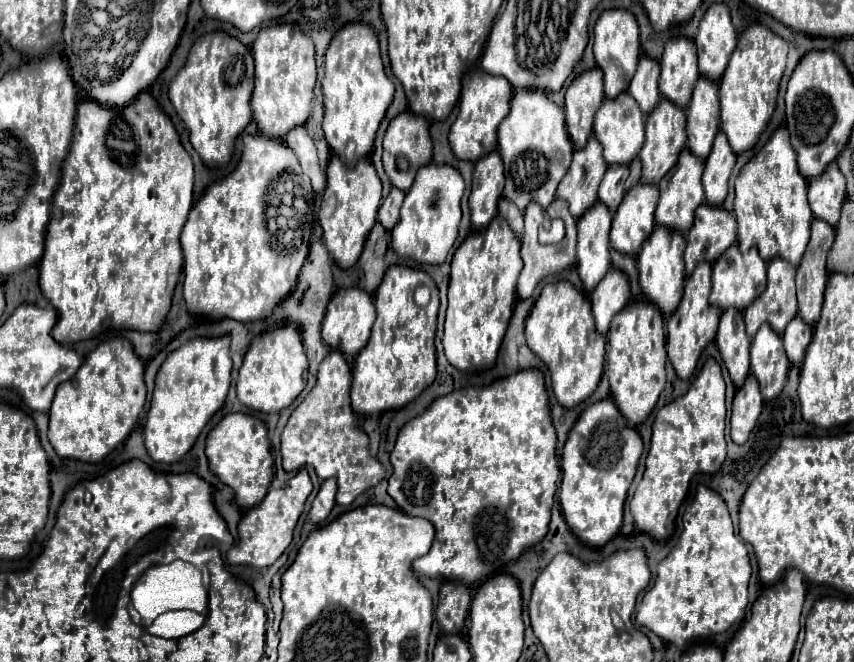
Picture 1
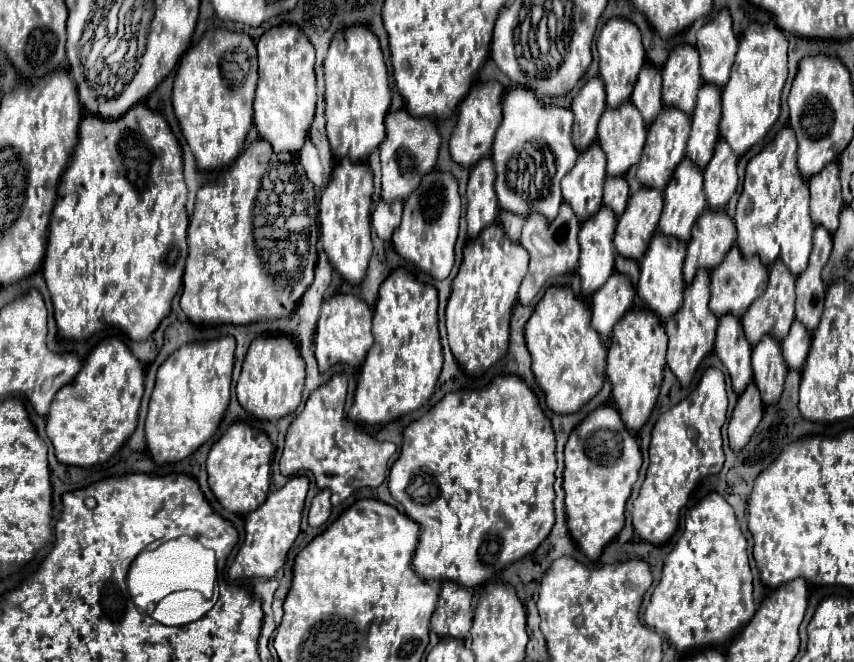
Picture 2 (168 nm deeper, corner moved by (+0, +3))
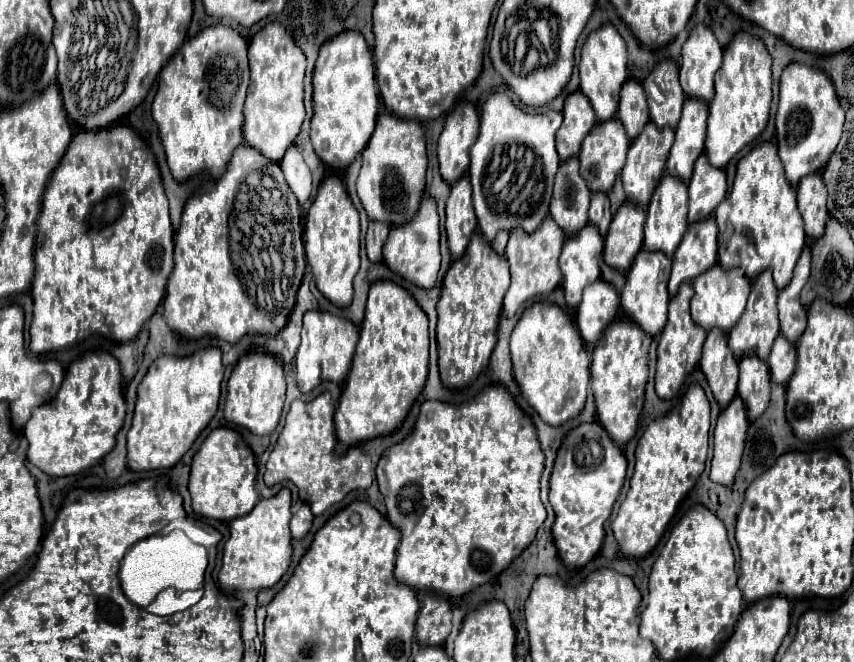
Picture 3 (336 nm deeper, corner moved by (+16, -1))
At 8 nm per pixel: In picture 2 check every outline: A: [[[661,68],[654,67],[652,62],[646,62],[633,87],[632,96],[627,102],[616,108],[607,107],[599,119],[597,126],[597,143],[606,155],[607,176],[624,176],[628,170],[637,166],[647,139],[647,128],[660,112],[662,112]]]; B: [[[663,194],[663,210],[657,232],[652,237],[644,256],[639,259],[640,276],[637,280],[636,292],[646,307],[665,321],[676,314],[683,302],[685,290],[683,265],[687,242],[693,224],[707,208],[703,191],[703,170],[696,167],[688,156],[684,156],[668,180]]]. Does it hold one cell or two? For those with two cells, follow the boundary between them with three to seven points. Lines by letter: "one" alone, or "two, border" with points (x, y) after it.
A: two, border (628, 100), (641, 115), (643, 123), (647, 127)
B: two, border (657, 232), (671, 235), (686, 242)

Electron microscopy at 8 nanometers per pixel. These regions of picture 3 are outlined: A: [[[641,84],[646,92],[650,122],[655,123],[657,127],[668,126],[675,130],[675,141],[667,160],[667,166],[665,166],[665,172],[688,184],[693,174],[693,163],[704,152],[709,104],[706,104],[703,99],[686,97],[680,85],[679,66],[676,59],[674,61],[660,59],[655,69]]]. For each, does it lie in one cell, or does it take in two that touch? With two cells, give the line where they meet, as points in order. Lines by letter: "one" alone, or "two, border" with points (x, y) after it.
A: two, border (686, 97), (680, 113), (675, 129)

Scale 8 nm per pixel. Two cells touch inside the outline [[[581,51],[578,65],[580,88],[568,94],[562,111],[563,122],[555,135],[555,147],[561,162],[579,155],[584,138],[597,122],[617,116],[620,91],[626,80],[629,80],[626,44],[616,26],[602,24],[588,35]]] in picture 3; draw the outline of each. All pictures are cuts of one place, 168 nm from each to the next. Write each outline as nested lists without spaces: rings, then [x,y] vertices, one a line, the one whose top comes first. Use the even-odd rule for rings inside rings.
[[[605,23],[588,35],[581,51],[580,64],[578,65],[578,71],[580,71],[579,90],[591,103],[597,122],[615,118],[621,88],[626,80],[629,80],[627,49],[624,38],[621,37],[616,26]]]
[[[580,90],[568,94],[562,114],[563,122],[555,135],[561,162],[579,155],[584,138],[597,123],[591,103]]]

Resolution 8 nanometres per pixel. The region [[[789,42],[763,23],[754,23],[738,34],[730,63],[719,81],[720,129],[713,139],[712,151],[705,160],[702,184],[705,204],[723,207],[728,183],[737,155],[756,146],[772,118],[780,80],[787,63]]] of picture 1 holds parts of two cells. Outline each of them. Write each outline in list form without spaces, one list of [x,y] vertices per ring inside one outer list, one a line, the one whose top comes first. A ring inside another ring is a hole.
[[[754,23],[738,34],[730,63],[719,81],[720,129],[736,155],[754,148],[767,129],[787,63],[788,43],[763,23]]]
[[[718,131],[701,175],[706,205],[723,207],[724,199],[728,194],[728,178],[736,160],[737,155],[735,150],[732,150],[726,134]]]

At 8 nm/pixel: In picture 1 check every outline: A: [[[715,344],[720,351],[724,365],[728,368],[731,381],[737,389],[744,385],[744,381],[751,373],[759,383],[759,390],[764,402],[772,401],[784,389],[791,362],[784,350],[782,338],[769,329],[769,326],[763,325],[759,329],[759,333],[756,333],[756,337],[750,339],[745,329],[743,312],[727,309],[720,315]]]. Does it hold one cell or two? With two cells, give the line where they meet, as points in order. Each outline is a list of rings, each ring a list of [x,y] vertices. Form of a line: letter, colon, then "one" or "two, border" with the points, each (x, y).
A: two, border (751, 339), (748, 350), (750, 373)

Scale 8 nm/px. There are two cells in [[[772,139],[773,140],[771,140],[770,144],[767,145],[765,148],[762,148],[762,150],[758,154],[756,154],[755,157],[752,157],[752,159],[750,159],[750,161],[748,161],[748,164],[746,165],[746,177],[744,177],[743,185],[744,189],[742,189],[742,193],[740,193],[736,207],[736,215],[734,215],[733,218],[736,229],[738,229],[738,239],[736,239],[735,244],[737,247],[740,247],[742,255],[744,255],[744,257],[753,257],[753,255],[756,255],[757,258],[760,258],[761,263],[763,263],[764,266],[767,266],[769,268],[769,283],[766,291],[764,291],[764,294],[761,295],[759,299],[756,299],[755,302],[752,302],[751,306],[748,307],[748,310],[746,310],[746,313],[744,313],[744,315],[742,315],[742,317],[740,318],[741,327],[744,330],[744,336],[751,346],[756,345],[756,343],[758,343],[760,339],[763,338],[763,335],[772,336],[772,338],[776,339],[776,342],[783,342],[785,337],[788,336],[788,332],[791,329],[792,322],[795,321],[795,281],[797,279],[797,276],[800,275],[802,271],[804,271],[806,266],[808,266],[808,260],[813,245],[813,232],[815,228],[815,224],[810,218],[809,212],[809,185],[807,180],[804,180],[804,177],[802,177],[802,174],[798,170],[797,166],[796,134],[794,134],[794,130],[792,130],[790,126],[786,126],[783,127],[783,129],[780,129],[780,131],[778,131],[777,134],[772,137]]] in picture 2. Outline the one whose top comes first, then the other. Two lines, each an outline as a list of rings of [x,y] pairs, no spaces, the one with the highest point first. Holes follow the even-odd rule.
[[[790,126],[783,127],[783,129],[780,129],[780,131],[778,131],[777,134],[772,137],[772,139],[773,140],[771,140],[770,144],[767,145],[765,148],[762,148],[762,150],[758,154],[756,154],[755,157],[752,157],[752,159],[750,159],[750,161],[748,161],[748,164],[746,165],[746,177],[744,177],[743,185],[744,189],[742,189],[742,193],[740,193],[736,207],[736,215],[734,215],[733,218],[736,229],[738,229],[738,239],[736,239],[735,244],[737,247],[740,247],[740,251],[742,255],[744,255],[744,257],[753,257],[753,255],[756,255],[757,258],[760,258],[761,263],[763,263],[763,265],[767,267],[773,265],[776,259],[782,259],[784,265],[788,267],[791,273],[793,273],[794,276],[798,276],[800,275],[800,273],[802,273],[802,271],[804,271],[805,267],[808,266],[808,260],[813,245],[813,232],[815,224],[810,218],[809,212],[809,185],[807,180],[804,180],[804,177],[802,177],[802,174],[798,170],[797,137],[796,134],[794,134],[794,130],[792,130]]]
[[[776,259],[769,266],[769,283],[764,294],[752,302],[746,313],[740,318],[744,336],[751,346],[756,345],[763,335],[770,335],[776,342],[783,342],[795,321],[795,281],[797,276],[784,265],[782,259]]]

